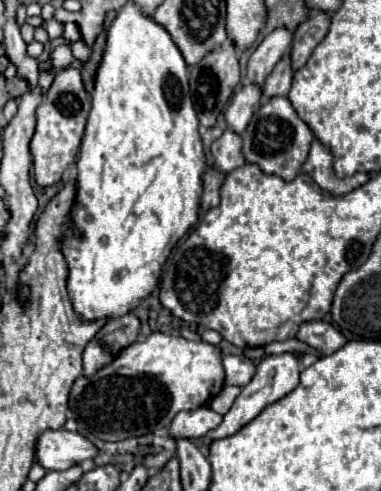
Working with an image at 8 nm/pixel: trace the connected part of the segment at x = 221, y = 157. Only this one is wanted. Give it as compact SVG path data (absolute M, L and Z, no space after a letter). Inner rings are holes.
M224 131L222 137L218 137L212 143L212 157L214 157L214 169L220 173L230 173L244 165L244 157L240 155L240 135L234 131Z

